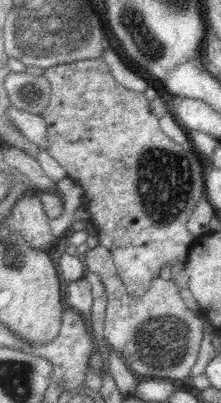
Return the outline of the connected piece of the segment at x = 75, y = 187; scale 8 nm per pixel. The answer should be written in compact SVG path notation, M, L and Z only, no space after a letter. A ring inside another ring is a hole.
M63 178L57 182L57 194L63 200L63 214L57 220L49 220L49 226L55 238L63 236L63 232L71 226L75 210L83 208L83 198L85 198L85 192L79 186L79 182L71 178Z

